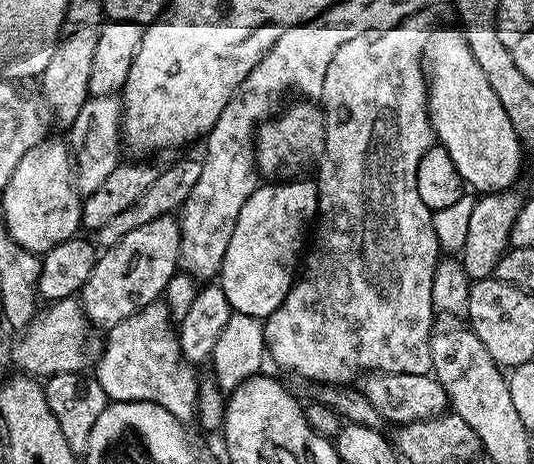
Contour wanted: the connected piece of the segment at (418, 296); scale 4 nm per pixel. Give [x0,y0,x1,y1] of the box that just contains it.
[263,16,439,384]

